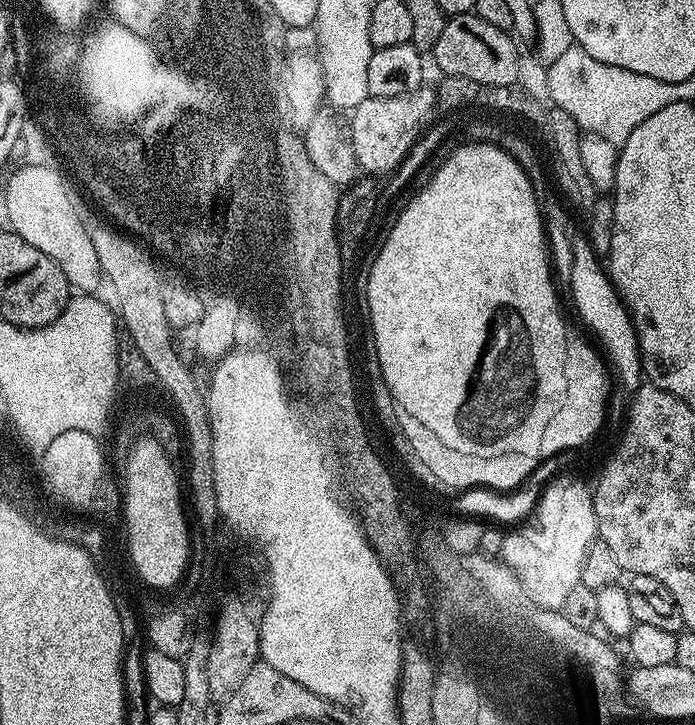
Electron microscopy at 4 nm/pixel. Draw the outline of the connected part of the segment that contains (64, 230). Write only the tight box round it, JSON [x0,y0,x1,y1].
[4,164,102,294]

